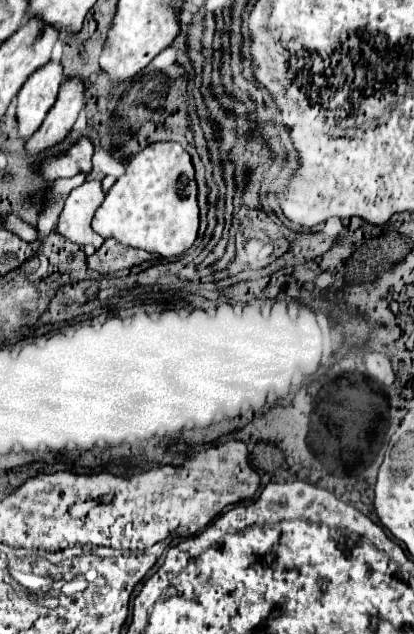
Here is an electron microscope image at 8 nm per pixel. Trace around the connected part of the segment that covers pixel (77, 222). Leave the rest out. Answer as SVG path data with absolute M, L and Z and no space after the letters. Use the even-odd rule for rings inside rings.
M88 180L82 186L74 188L64 202L64 208L58 220L58 232L82 246L86 244L92 244L94 248L102 246L104 238L96 234L90 226L94 212L102 204L102 198L104 198L104 192L98 180Z

